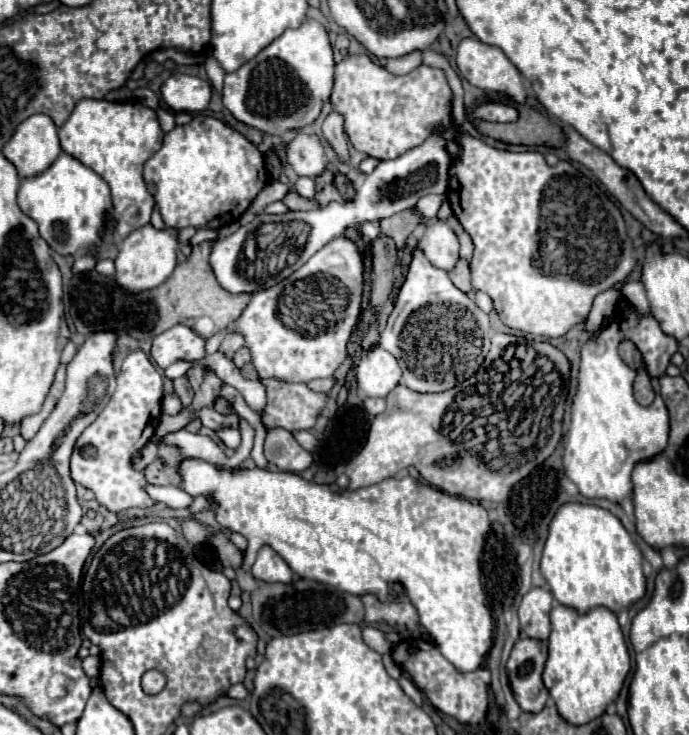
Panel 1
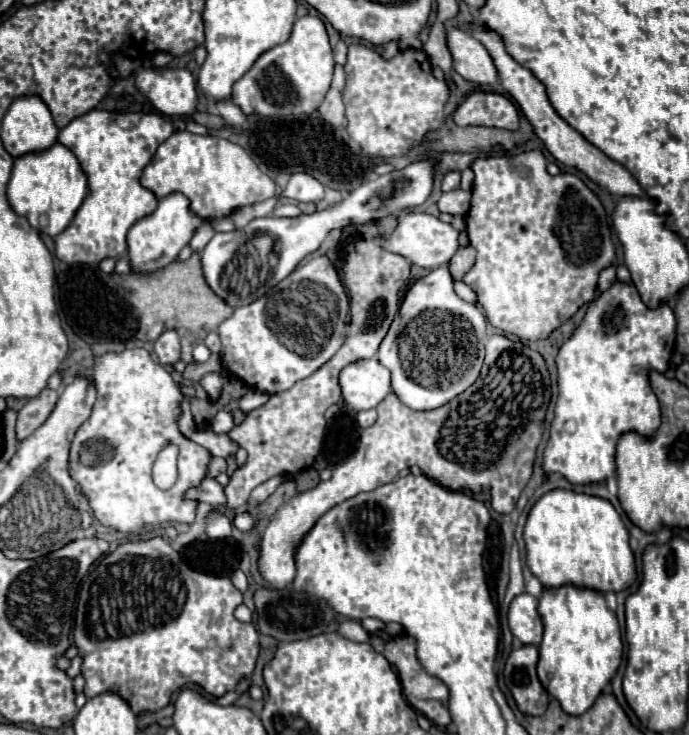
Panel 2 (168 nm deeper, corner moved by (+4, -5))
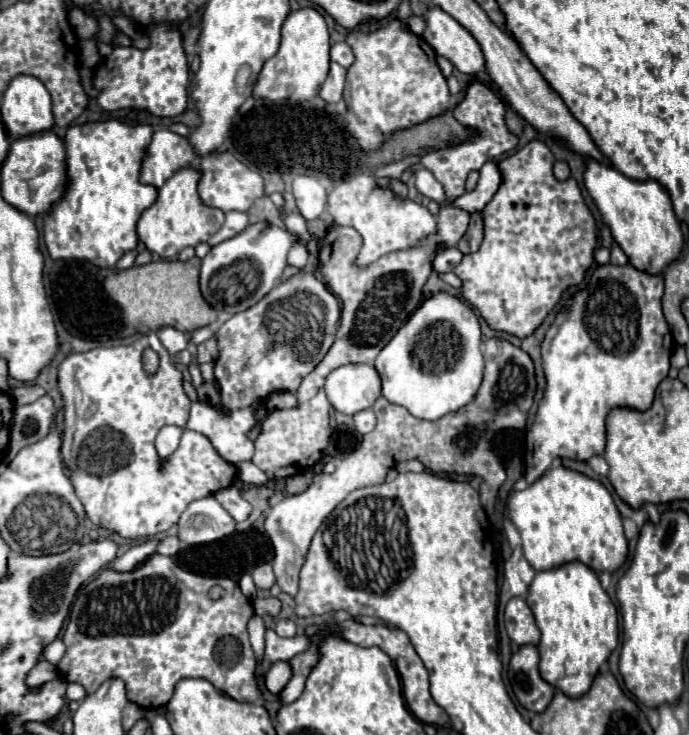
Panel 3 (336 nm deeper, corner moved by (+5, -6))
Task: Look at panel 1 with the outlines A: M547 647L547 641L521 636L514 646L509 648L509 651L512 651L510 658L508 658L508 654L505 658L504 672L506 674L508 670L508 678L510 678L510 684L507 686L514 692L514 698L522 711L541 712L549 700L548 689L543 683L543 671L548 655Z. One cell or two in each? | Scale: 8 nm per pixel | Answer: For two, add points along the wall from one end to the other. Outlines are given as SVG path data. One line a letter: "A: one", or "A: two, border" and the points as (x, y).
A: one

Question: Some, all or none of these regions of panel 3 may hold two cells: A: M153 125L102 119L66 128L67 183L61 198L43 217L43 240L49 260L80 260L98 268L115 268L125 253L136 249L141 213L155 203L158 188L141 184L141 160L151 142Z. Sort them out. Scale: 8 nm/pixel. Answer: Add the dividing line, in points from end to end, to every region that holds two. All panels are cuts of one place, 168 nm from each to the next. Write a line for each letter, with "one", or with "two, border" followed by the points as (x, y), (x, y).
A: one

